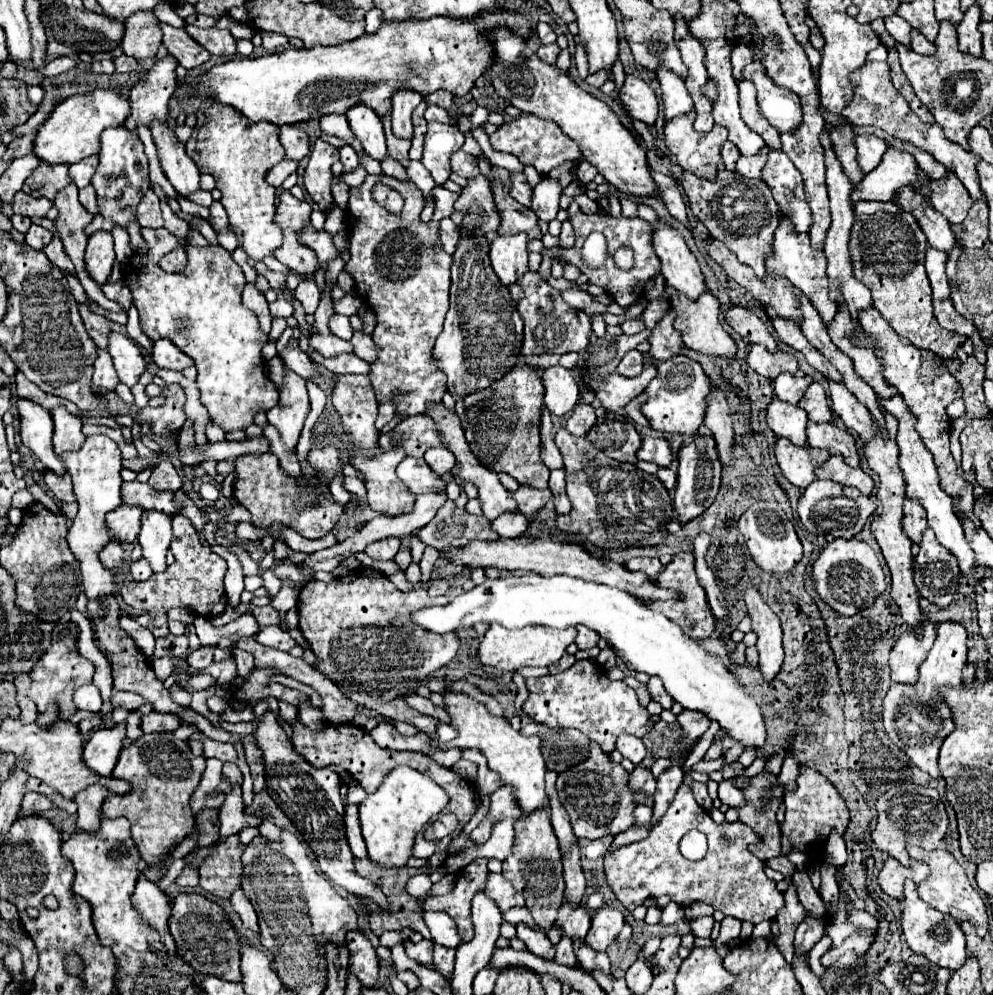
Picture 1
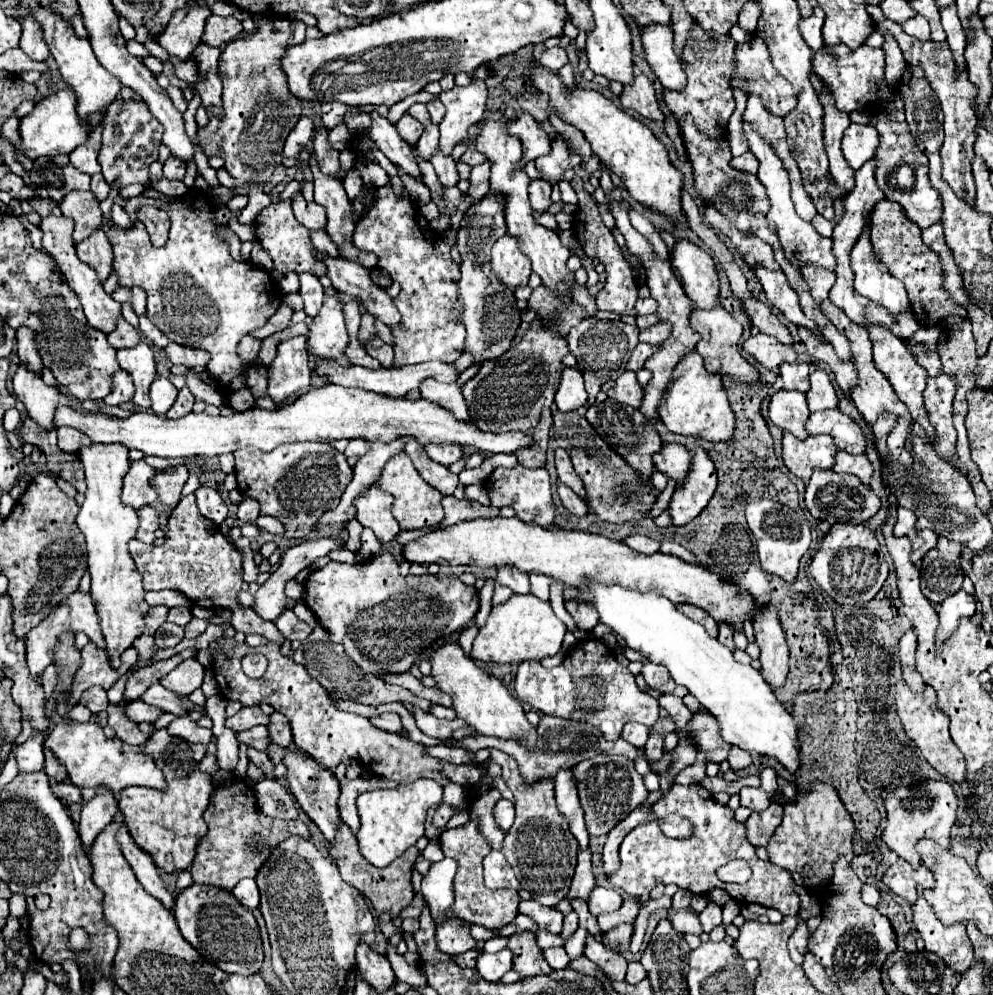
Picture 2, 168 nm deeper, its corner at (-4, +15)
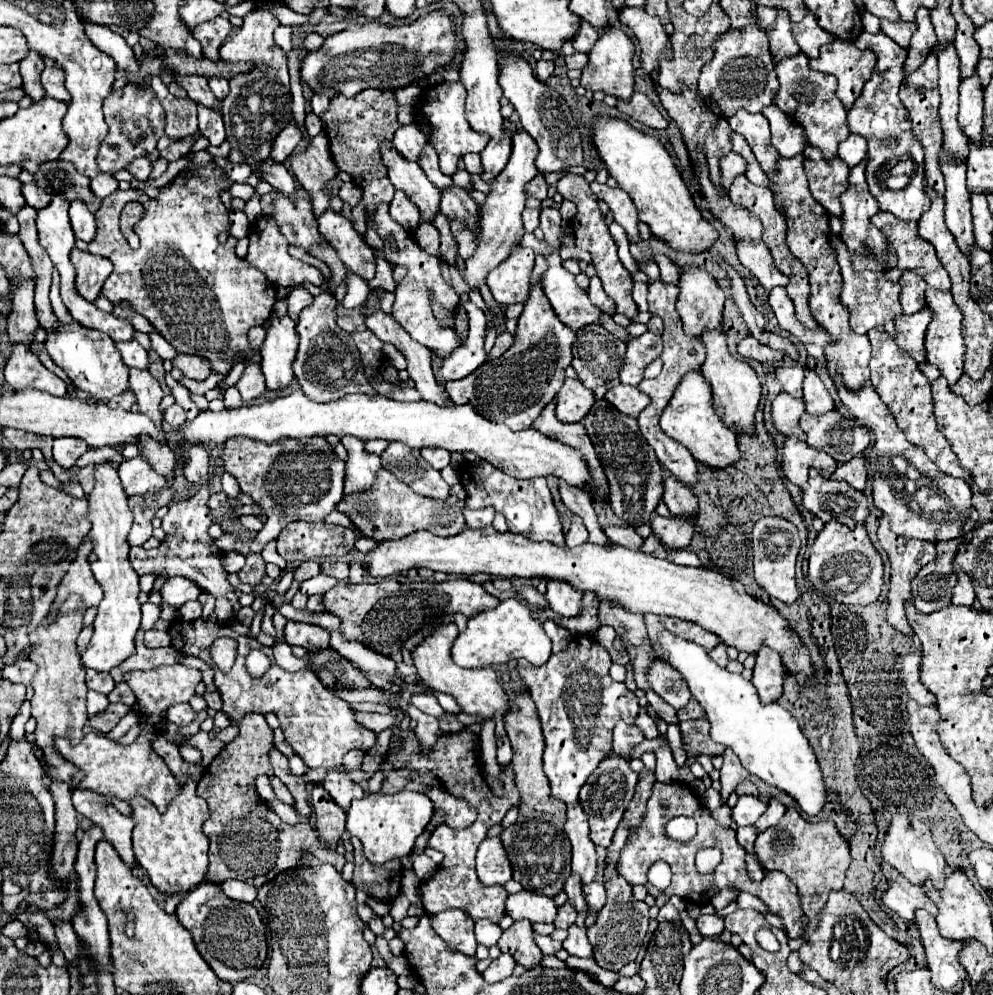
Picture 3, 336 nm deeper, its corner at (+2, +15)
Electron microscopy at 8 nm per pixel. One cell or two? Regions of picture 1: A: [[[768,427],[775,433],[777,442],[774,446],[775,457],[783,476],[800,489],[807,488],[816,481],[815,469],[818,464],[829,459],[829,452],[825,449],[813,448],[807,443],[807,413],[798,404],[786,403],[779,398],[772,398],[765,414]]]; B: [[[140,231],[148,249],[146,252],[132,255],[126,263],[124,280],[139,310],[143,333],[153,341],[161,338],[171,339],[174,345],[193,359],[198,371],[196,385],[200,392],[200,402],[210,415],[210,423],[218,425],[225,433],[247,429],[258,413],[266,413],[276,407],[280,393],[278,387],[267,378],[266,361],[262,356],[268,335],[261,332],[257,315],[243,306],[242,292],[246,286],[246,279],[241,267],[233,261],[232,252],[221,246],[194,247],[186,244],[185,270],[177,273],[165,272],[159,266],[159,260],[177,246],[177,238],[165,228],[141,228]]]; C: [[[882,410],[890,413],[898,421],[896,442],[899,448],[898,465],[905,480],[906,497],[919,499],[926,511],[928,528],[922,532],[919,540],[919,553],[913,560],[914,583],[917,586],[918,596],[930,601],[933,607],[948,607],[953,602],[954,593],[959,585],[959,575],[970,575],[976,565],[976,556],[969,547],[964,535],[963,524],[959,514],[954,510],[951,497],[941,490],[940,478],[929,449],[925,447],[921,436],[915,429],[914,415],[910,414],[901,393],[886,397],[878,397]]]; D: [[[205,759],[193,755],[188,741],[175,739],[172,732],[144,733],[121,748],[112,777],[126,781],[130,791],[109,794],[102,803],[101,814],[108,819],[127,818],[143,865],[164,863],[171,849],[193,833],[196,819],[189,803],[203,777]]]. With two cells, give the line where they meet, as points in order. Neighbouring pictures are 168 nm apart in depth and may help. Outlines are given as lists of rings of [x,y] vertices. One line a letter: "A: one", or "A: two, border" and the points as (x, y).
A: two, border (777, 438), (784, 436), (798, 446), (807, 445)
B: one
C: two, border (928, 528), (933, 531), (936, 540), (956, 559), (958, 569), (961, 572)
D: one

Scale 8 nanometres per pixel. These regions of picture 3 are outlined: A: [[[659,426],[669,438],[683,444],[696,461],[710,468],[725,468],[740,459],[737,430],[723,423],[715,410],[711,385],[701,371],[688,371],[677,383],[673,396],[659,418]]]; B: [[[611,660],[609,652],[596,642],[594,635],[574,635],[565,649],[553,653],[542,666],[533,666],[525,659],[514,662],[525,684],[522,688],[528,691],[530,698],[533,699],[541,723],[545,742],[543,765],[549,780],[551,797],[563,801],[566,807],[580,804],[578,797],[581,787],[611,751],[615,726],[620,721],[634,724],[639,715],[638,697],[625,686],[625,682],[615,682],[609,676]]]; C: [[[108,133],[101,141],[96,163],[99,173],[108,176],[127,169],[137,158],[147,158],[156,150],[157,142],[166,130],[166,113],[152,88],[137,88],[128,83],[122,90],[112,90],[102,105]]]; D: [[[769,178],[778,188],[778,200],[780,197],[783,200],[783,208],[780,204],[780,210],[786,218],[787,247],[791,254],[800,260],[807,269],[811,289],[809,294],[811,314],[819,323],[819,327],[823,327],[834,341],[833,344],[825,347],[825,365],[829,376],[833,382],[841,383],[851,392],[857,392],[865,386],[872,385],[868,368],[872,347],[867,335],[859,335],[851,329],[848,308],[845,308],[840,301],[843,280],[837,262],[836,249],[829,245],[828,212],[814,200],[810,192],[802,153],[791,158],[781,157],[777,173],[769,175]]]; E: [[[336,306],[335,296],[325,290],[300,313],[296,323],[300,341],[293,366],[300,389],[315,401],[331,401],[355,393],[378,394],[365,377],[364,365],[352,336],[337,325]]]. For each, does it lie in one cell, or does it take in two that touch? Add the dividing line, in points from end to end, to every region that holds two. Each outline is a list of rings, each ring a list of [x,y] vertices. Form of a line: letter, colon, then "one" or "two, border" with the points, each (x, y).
A: one
B: one
C: one
D: one
E: one

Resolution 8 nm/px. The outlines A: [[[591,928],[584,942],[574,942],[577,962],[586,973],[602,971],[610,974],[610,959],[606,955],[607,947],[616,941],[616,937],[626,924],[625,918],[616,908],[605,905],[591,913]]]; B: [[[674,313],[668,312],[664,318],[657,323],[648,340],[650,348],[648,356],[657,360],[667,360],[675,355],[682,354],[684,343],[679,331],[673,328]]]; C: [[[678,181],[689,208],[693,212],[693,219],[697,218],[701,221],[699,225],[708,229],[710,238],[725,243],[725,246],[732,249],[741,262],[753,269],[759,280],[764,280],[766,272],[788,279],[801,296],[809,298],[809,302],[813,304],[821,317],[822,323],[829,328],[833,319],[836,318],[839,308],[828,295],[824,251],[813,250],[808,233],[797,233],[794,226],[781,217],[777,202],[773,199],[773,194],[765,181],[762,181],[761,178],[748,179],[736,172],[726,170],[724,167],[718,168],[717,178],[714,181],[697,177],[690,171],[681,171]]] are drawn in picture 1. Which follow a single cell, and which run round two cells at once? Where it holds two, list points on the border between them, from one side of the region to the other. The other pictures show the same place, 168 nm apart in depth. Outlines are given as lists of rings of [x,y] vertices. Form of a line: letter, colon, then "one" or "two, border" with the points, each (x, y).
A: two, border (583, 942), (597, 953), (600, 951), (605, 952)
B: one
C: two, border (781, 217), (773, 233), (772, 253), (766, 259), (766, 271)

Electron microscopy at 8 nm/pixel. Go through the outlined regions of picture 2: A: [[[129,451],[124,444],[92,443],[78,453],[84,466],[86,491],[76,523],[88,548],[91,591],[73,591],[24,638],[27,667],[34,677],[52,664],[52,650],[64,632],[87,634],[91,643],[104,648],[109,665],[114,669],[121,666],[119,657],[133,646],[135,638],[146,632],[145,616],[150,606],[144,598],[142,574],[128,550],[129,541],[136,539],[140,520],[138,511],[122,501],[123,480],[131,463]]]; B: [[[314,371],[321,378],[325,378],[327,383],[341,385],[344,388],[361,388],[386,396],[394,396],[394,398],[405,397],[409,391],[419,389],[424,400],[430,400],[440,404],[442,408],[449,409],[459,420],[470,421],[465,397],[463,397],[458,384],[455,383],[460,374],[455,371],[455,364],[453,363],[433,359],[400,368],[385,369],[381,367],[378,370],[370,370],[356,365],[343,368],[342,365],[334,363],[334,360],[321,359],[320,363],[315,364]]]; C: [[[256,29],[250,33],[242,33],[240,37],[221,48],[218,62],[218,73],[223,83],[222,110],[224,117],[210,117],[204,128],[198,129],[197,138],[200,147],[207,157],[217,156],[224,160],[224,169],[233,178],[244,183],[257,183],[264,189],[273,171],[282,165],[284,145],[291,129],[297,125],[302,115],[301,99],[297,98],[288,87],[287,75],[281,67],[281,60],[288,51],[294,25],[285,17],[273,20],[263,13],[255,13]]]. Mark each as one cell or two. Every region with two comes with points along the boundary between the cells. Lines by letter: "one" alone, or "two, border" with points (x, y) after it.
A: two, border (91, 591), (90, 594), (95, 602), (104, 647)
B: two, border (454, 383), (441, 382), (429, 377), (418, 386), (419, 388)
C: one

